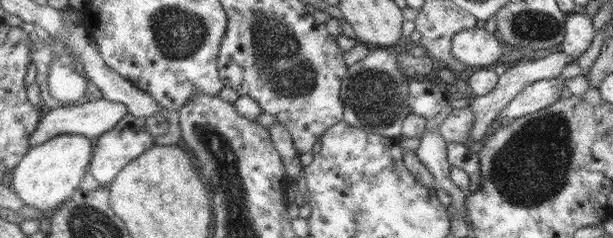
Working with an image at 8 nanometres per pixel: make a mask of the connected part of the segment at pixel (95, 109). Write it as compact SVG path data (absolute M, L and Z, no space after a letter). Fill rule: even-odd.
M103 98L94 101L84 99L75 104L62 105L61 107L43 111L41 118L39 118L39 124L35 126L35 130L29 136L29 147L37 146L54 136L71 133L95 140L99 135L111 130L111 127L115 126L119 119L123 118L127 113L125 105Z

